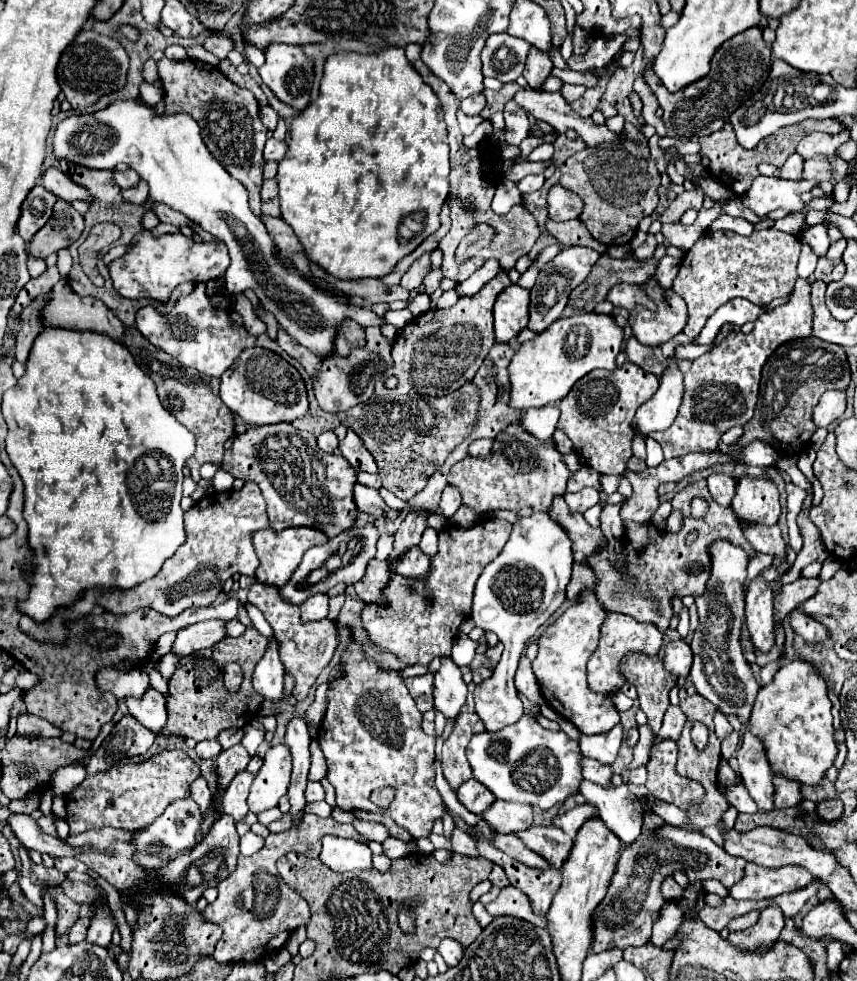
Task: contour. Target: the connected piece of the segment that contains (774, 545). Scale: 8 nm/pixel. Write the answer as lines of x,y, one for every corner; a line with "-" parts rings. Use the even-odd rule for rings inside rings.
739,523
743,529
745,539
751,543
755,551
769,553
769,555
783,555
785,557
785,541
781,537
781,529
777,525
771,527
747,527
747,523

